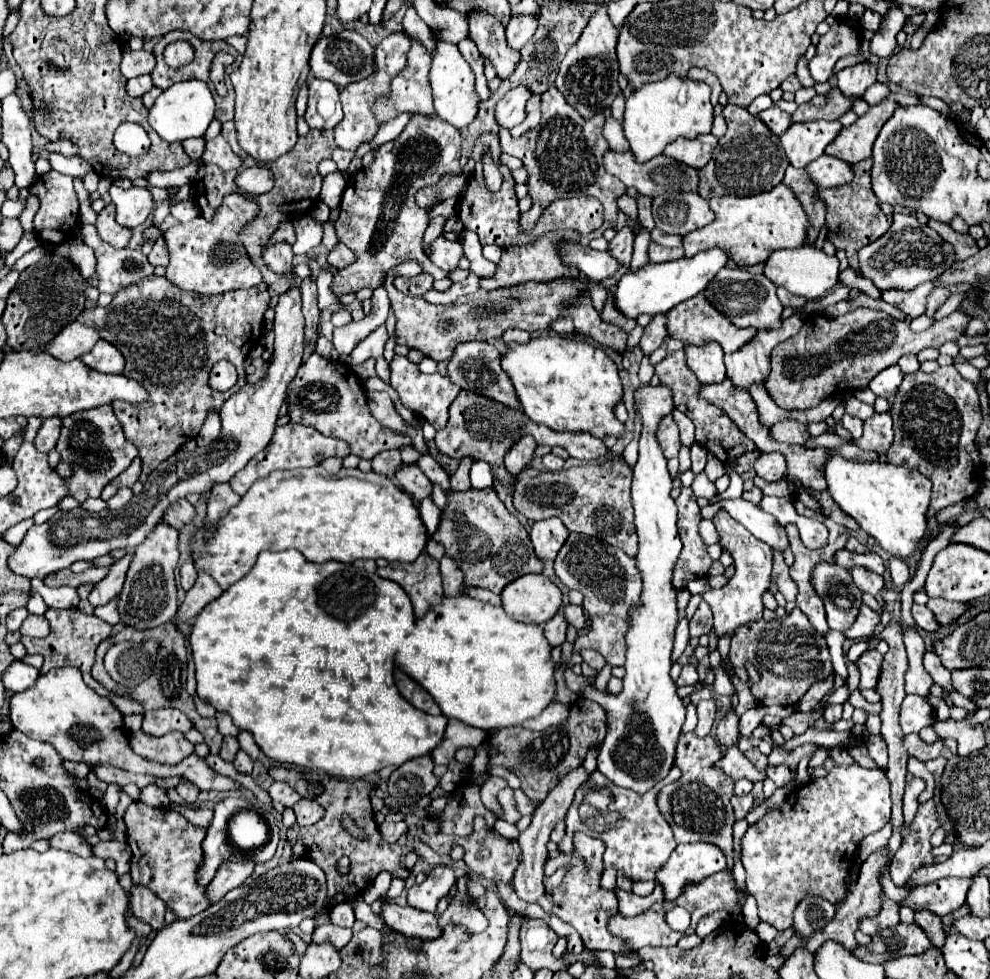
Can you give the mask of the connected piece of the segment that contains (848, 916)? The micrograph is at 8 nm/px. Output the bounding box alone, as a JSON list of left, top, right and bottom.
[807,849,887,951]

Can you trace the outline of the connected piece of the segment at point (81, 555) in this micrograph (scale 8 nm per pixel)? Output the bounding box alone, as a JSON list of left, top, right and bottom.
[9,287,305,577]

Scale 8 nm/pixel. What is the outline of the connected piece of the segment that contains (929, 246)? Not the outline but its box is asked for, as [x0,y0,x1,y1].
[859,215,955,291]

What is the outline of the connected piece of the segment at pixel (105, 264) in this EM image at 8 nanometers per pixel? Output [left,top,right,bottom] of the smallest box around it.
[81,225,155,295]

